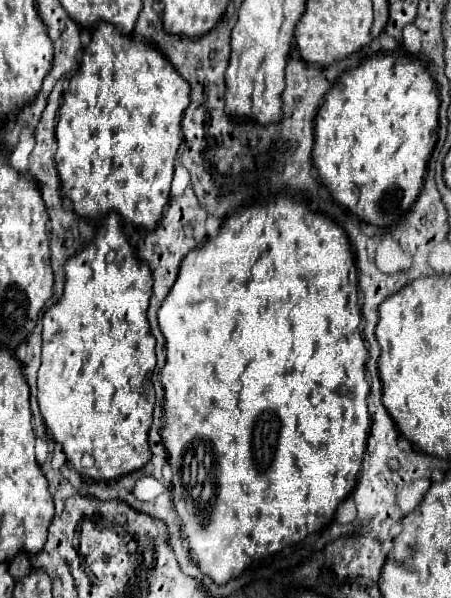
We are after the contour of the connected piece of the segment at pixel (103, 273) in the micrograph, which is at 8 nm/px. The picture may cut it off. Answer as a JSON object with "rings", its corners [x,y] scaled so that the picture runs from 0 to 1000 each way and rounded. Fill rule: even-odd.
{"rings":[[[246,356],[220,376],[215,396],[184,420],[175,420],[166,430],[157,430],[157,436],[149,436],[144,457],[149,457],[149,473],[144,473],[140,497],[118,513],[109,513],[91,533],[95,537],[95,590],[91,590],[91,614],[86,614],[86,637],[82,637],[82,644],[86,644],[86,661],[82,661],[86,684],[91,684],[95,704],[104,711],[104,721],[140,747],[140,758],[149,761],[149,774],[166,788],[175,788],[184,798],[197,798],[211,804],[220,804],[220,801],[268,801],[290,788],[317,784],[326,778],[326,771],[335,768],[335,751],[326,741],[326,724],[335,714],[335,694],[339,694],[339,677],[344,677],[344,654],[339,654],[339,640],[330,634],[339,617],[344,617],[344,564],[335,560],[330,540],[326,540],[326,513],[330,513],[330,500],[335,500],[335,457],[330,457],[326,443],[317,443],[299,430],[290,410],[282,406],[282,400],[268,386],[268,370],[255,356]],[[242,420],[259,423],[259,433],[251,440],[233,440],[233,426]],[[184,758],[202,758],[211,764],[211,778],[202,784],[188,784],[180,778]]]}

